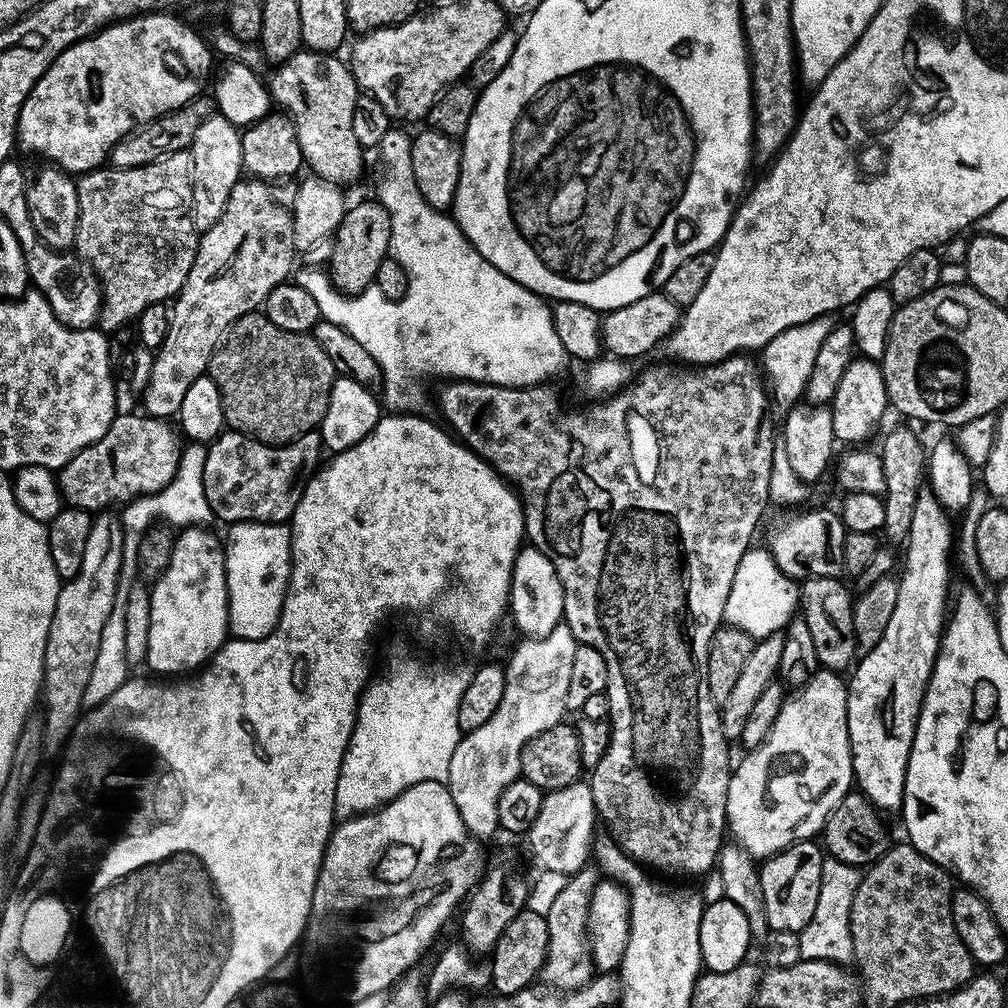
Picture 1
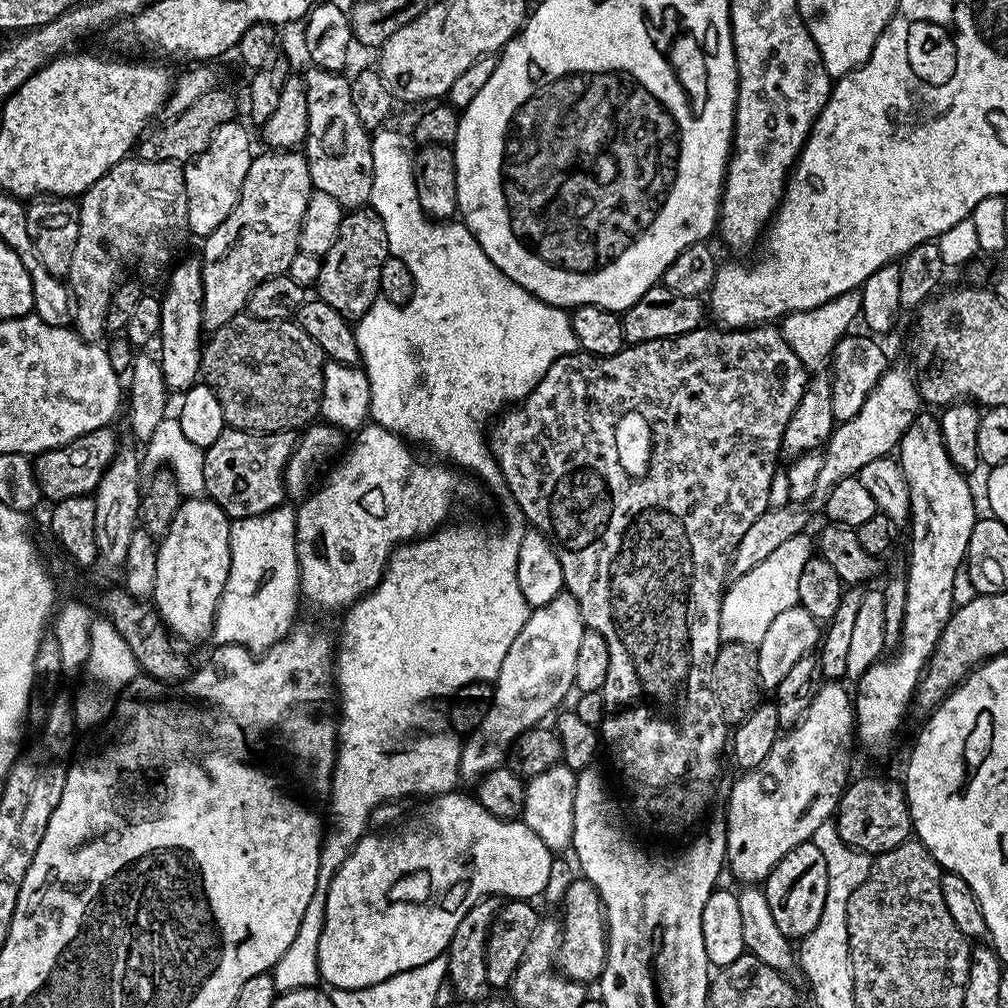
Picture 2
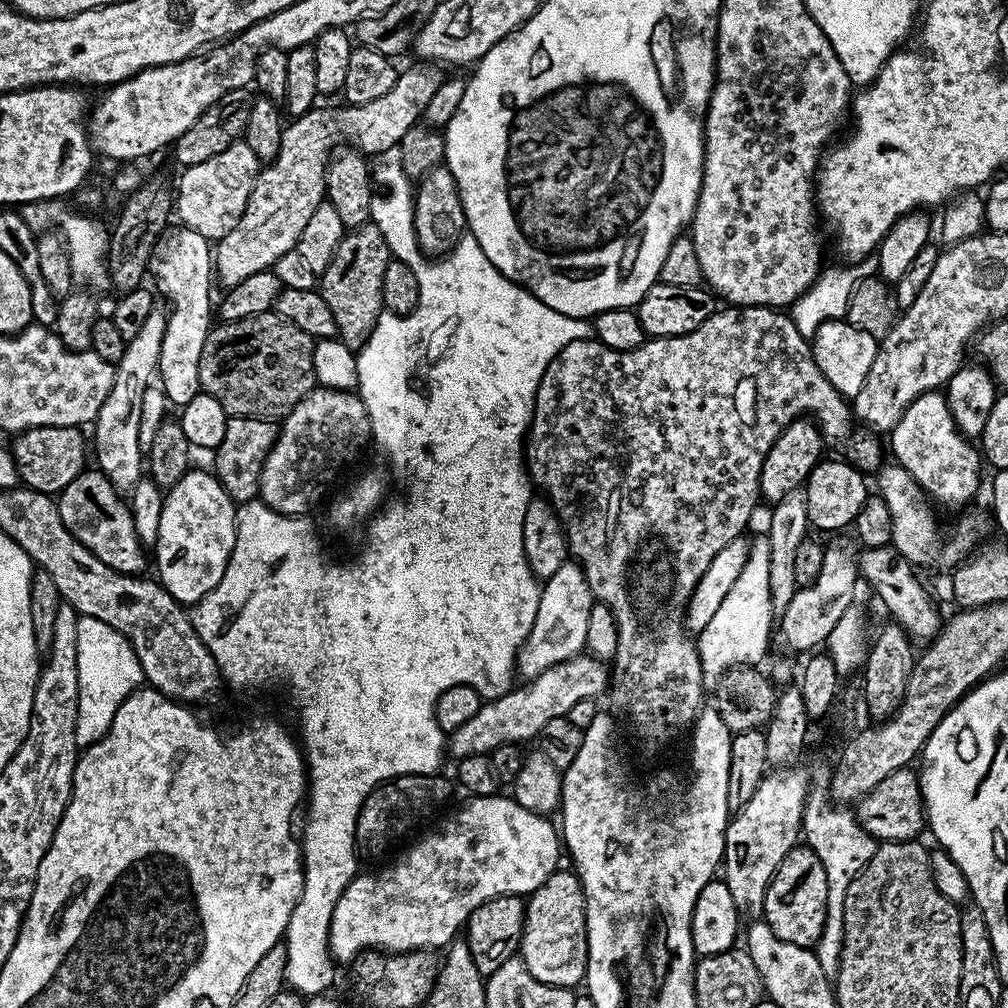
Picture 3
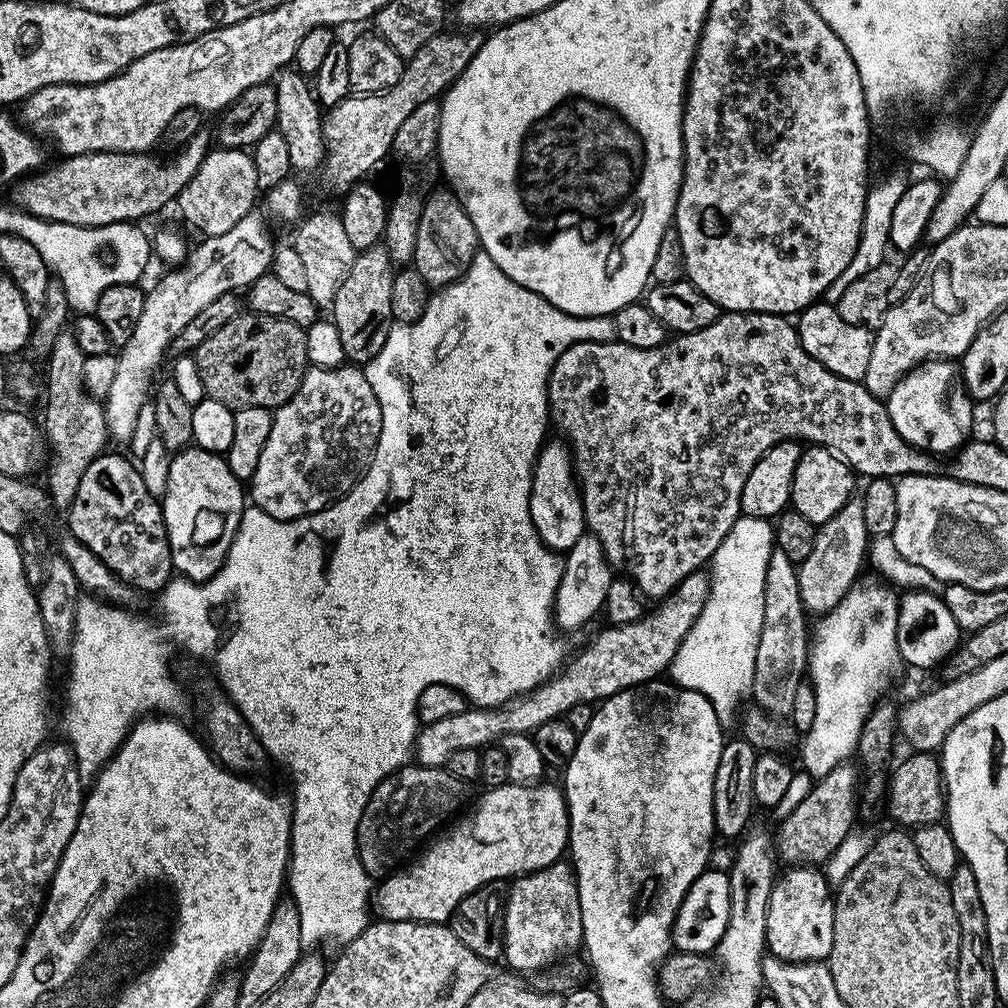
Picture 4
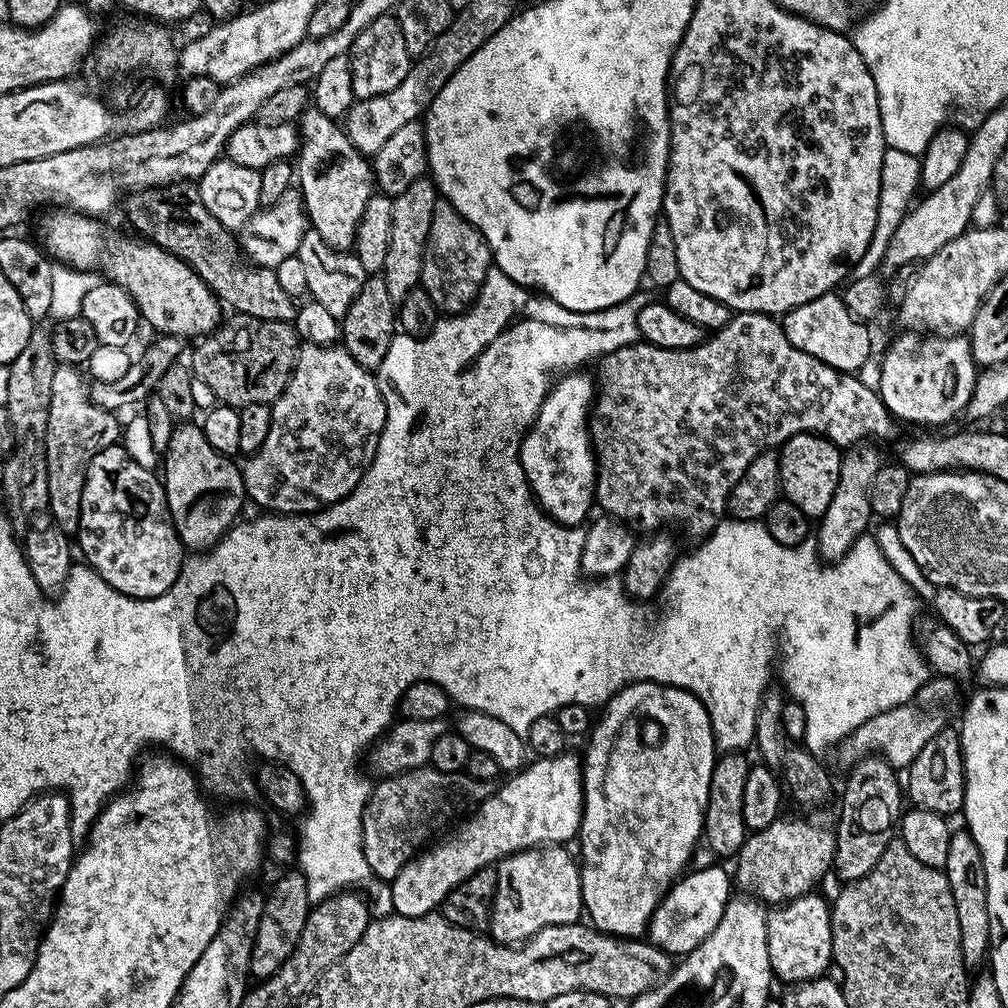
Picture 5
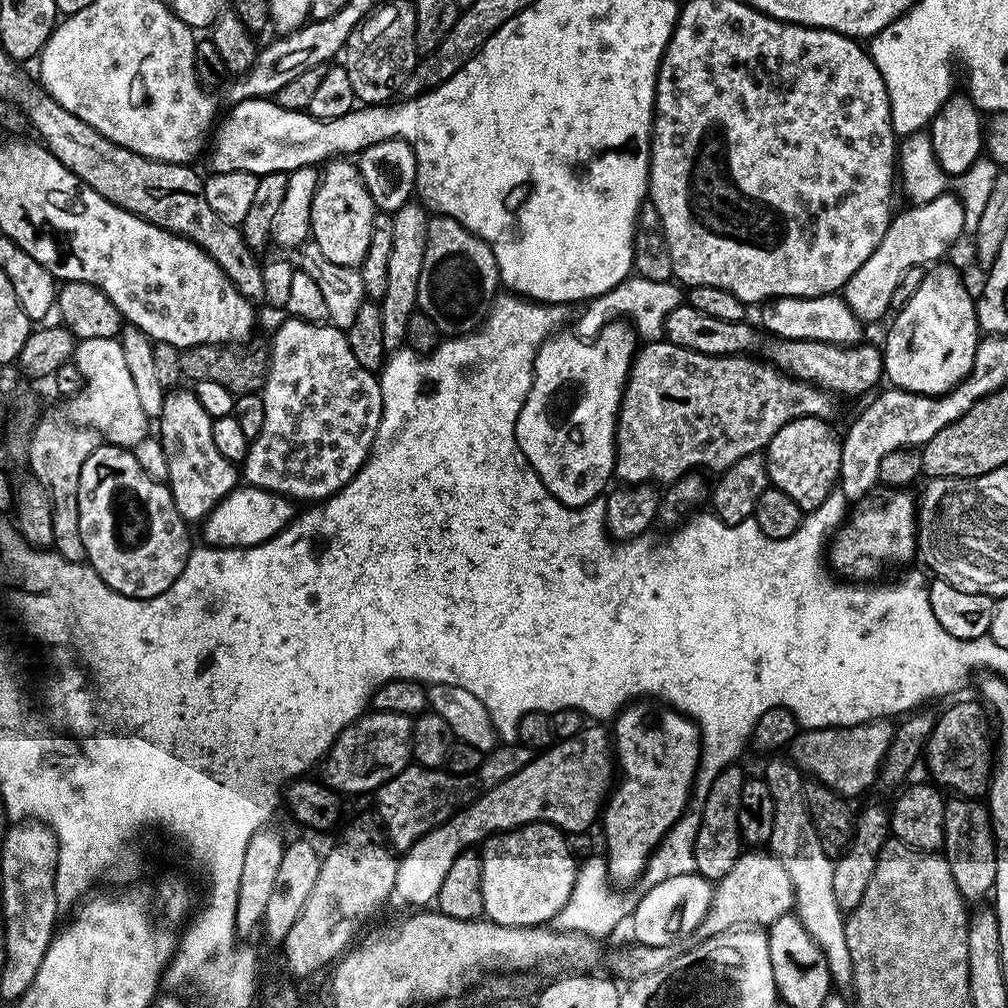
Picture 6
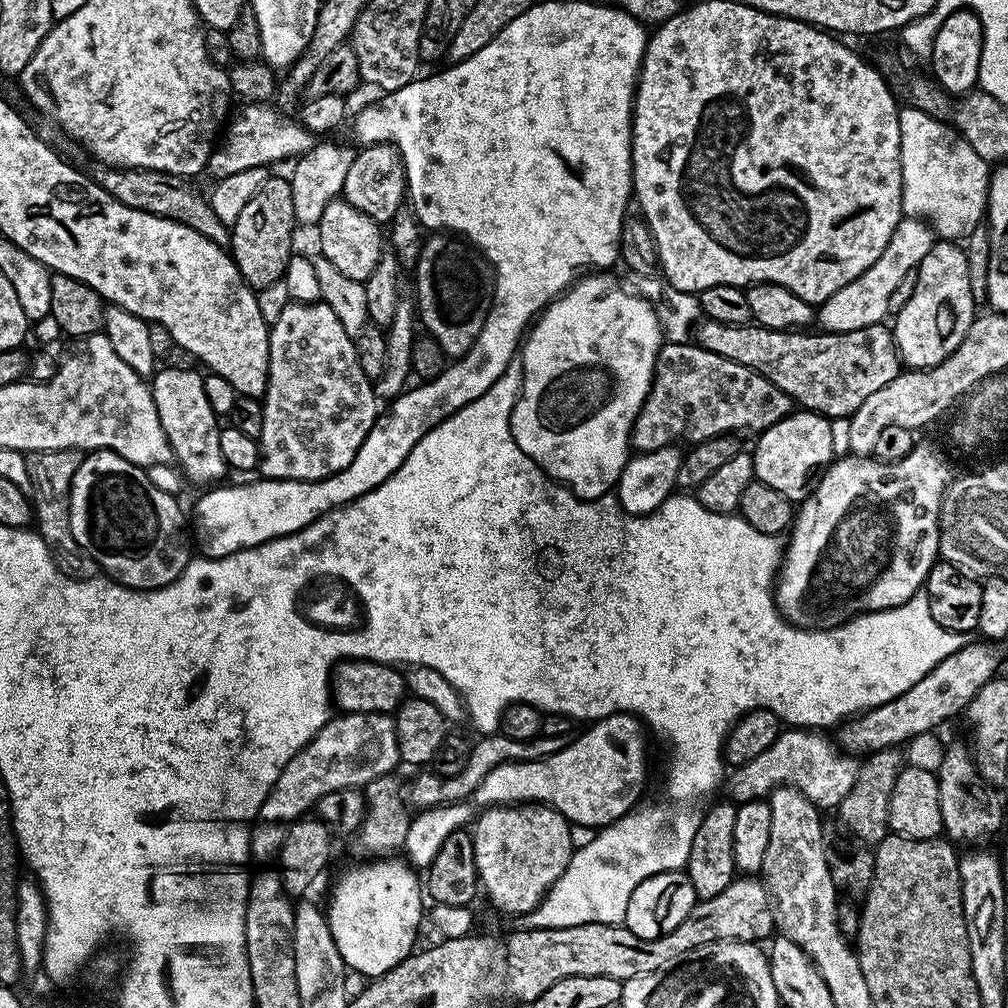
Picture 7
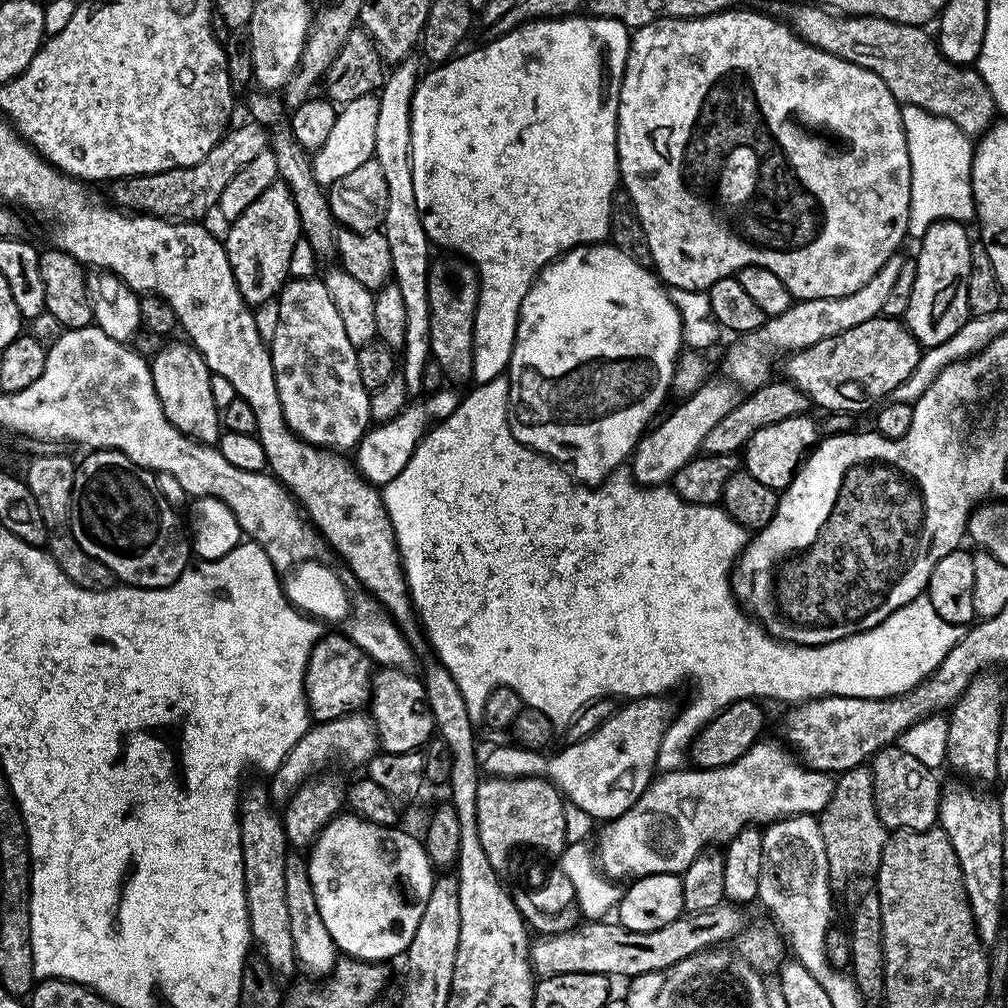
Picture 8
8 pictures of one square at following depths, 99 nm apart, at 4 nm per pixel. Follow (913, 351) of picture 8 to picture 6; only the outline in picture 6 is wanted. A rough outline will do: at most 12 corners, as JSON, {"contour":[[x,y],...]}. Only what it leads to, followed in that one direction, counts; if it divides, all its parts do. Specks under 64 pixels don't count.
{"contour":[[681,302],[663,339],[711,356],[756,354],[837,397],[884,376],[884,354],[765,335]]}

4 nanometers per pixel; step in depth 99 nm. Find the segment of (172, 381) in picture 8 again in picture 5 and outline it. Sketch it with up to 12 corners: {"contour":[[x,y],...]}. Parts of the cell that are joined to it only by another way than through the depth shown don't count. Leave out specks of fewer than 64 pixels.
{"contour":[[180,422],[162,454],[168,513],[207,550],[246,504],[239,467]]}

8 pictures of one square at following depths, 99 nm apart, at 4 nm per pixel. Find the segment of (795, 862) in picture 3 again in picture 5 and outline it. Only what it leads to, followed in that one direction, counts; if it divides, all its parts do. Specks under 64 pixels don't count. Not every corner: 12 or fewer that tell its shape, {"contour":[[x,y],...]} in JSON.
{"contour":[[829,901],[767,913],[773,977],[818,980],[833,963]]}

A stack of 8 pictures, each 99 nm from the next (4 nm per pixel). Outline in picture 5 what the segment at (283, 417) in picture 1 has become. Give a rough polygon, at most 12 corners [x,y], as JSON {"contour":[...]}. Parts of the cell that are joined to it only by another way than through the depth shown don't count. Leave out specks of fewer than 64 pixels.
{"contour":[[233,315],[188,365],[219,403],[272,403],[296,365],[295,325]]}

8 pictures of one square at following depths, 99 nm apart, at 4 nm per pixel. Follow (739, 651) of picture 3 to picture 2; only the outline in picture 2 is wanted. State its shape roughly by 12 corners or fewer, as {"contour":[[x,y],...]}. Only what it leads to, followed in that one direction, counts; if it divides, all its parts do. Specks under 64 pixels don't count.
{"contour":[[803,535],[782,542],[720,602],[721,641],[760,644],[799,605]]}

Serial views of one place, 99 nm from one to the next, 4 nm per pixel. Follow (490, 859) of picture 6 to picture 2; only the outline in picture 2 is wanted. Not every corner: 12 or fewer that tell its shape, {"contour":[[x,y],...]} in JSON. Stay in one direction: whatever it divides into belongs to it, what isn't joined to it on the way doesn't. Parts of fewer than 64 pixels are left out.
{"contour":[[577,878],[564,892],[555,967],[599,981],[608,937],[598,890]]}

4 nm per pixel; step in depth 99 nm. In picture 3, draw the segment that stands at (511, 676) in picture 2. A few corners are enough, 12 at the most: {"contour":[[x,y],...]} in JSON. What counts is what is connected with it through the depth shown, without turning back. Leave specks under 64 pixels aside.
{"contour":[[579,564],[543,581],[520,648],[531,678],[586,648],[592,591]]}

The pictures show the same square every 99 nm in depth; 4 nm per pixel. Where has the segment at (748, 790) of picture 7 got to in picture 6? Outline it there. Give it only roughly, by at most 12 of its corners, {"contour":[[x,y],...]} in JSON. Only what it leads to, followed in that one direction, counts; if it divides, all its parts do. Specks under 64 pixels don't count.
{"contour":[[887,719],[804,730],[790,756],[845,798],[877,783]]}

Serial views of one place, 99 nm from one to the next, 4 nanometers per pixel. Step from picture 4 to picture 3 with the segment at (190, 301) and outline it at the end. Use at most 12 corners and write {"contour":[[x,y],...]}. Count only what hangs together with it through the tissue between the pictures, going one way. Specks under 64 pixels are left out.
{"contour":[[166,316],[127,341],[94,421],[94,464],[121,494],[142,478],[142,394]]}

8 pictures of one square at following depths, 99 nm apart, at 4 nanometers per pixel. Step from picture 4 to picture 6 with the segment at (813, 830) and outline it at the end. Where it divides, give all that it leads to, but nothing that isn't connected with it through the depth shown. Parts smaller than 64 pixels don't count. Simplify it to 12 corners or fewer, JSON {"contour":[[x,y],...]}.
{"contour":[[741,851],[713,887],[697,941],[767,929],[793,911],[786,866]]}

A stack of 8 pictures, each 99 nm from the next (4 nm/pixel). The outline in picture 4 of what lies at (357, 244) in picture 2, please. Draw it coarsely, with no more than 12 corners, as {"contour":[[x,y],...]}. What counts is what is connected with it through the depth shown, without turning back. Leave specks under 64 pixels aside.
{"contour":[[383,243],[357,251],[330,319],[353,365],[394,327],[394,265]]}

